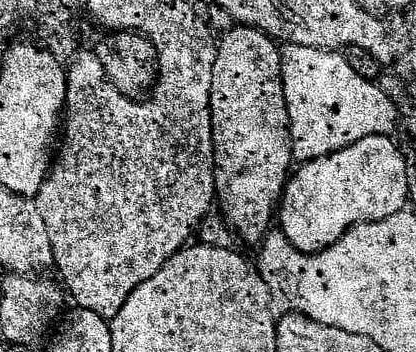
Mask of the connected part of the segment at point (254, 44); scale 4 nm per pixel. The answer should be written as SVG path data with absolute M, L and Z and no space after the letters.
M233 25L216 44L217 56L213 75L207 80L209 115L213 118L213 169L215 187L219 192L219 207L225 210L229 223L249 239L261 241L270 234L275 212L281 202L286 180L291 175L291 148L285 109L285 86L281 80L281 52L273 39L254 27Z

